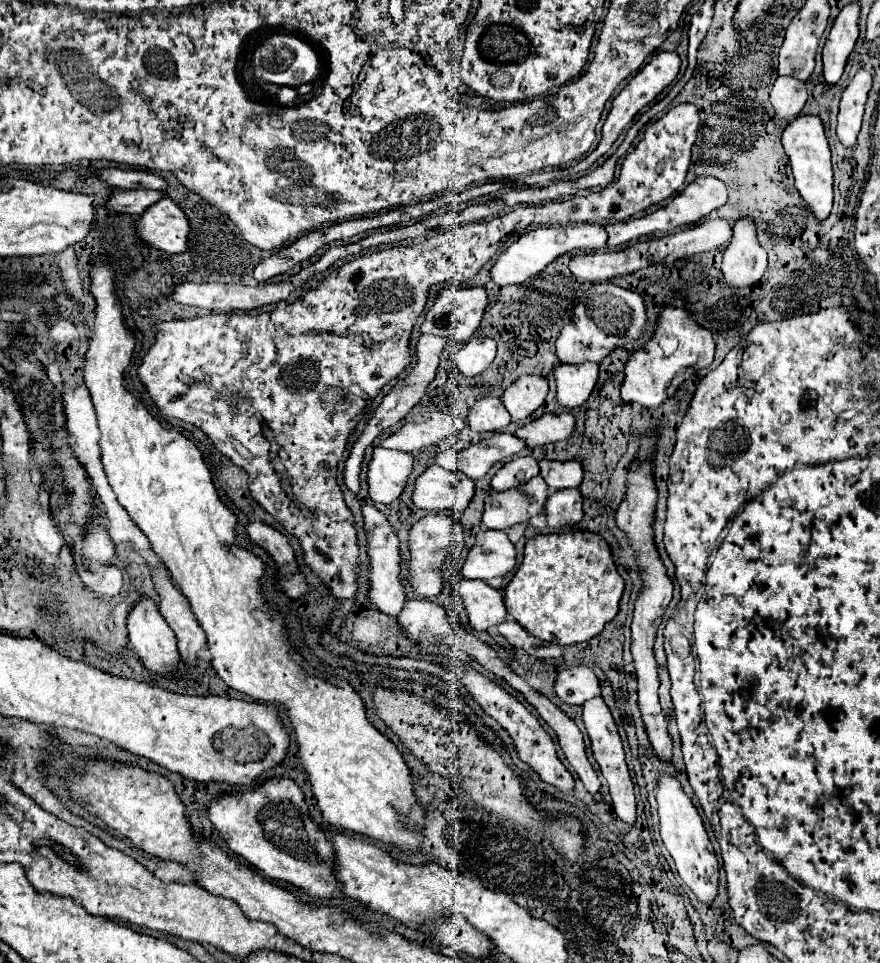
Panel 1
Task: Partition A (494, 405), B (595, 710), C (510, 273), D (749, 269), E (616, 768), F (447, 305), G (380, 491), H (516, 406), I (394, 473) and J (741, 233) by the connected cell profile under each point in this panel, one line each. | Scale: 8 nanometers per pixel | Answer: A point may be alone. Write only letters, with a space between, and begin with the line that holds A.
A
B E
C
D J
F
G I
H

